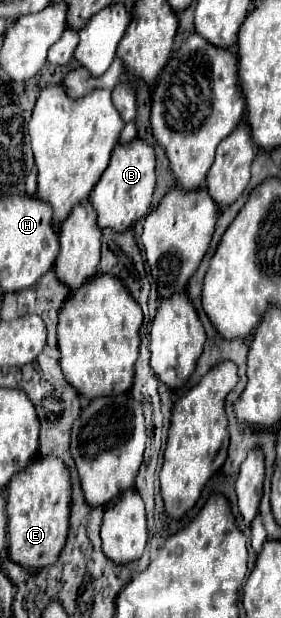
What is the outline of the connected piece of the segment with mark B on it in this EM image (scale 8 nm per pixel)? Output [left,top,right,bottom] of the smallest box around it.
[89,137,155,231]

